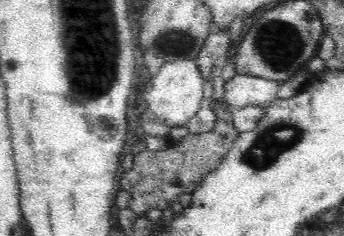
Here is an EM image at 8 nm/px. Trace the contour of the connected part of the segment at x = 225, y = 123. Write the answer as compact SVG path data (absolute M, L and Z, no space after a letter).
M213 105L212 107L216 120L210 132L190 133L182 138L178 145L163 151L141 151L133 158L132 168L121 174L122 189L132 195L129 207L136 215L146 216L152 208L172 208L180 194L192 194L204 177L218 166L221 158L232 148L240 132L233 125L231 110L218 110Z

